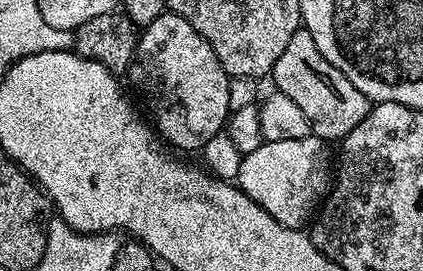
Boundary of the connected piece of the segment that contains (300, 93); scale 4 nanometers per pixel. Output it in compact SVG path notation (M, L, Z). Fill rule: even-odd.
M306 29L289 37L289 45L285 45L285 53L277 57L277 65L270 78L275 79L274 90L287 95L289 101L295 102L301 113L309 117L311 134L324 141L342 141L346 135L353 133L353 129L357 129L357 125L361 125L361 121L365 121L373 106L372 100L367 99L365 93L361 93L361 89L357 89L357 85L341 73L341 69L329 65L329 61L321 57L317 41L313 41Z

